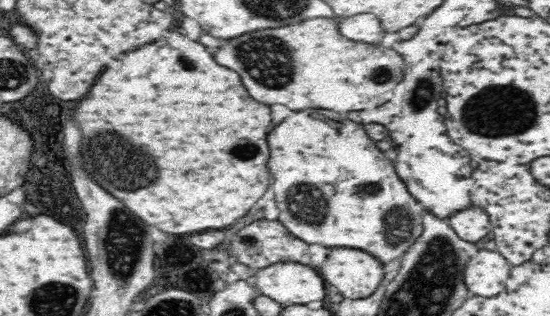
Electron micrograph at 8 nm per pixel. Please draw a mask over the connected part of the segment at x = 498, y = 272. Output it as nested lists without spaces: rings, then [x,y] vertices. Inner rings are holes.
[[[479,249],[467,260],[464,284],[470,295],[496,298],[509,279],[512,266],[497,251]]]

